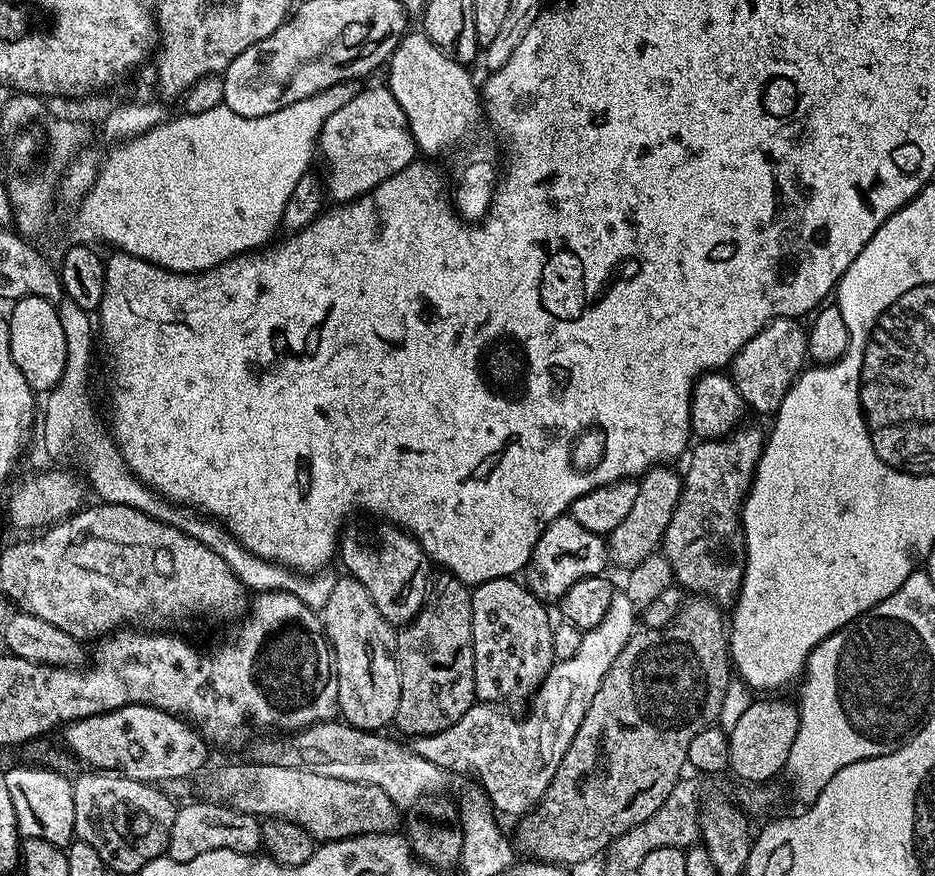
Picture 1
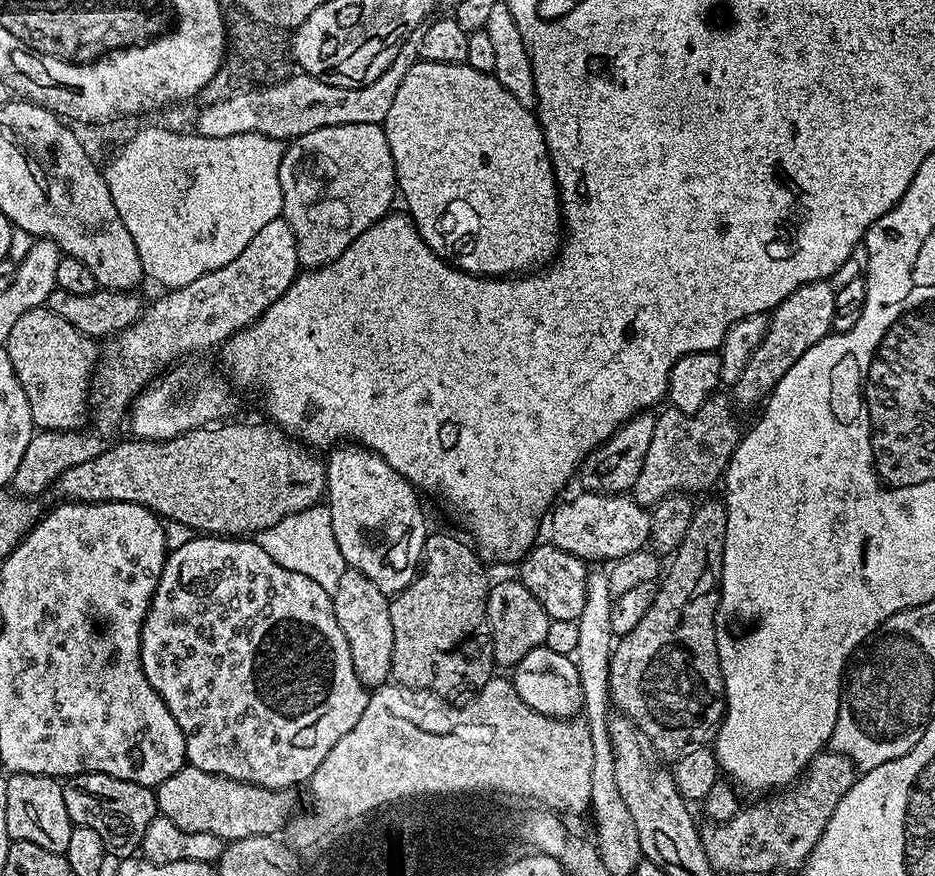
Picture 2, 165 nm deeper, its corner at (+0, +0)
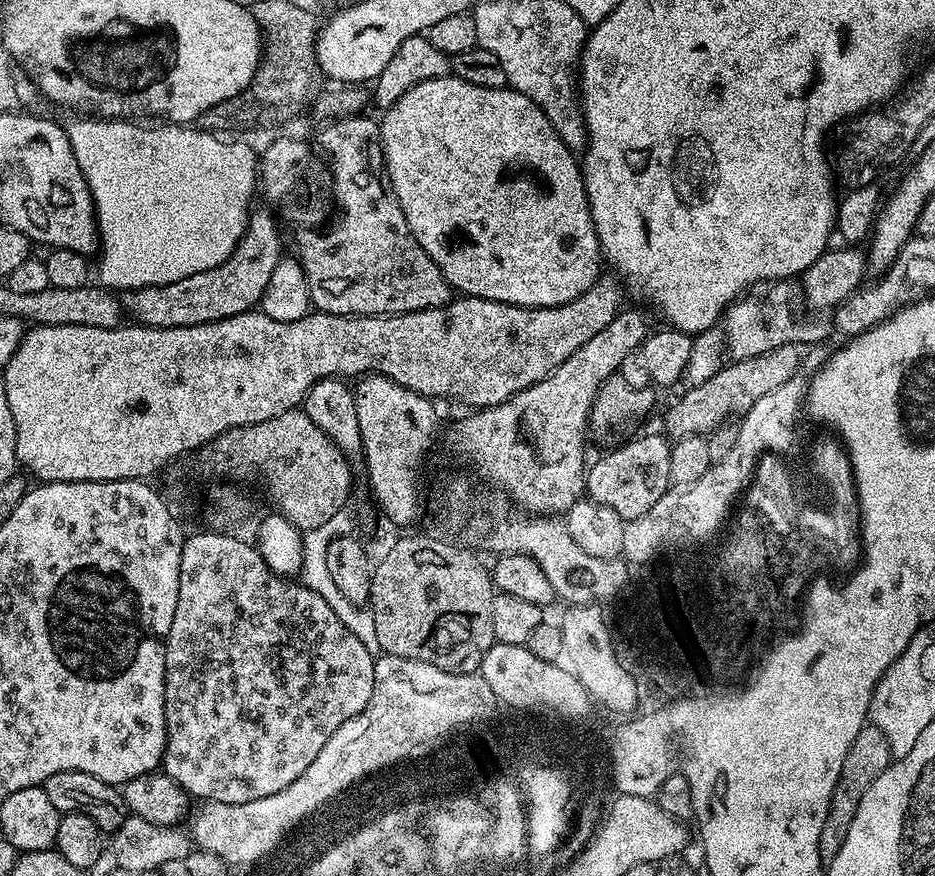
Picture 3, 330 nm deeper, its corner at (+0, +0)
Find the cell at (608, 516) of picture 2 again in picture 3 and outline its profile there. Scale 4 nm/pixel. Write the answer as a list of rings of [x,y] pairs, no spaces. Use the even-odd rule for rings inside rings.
[[[663,435],[660,436],[640,436],[598,457],[593,464],[591,461],[586,472],[587,499],[608,506],[625,522],[646,514],[646,510],[650,510],[650,506],[654,506],[654,502],[658,502],[658,498],[662,498],[672,484],[672,444]]]

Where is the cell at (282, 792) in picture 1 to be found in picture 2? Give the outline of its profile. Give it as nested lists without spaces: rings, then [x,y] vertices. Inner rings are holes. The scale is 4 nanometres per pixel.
[[[191,766],[180,768],[178,774],[170,774],[170,778],[157,784],[154,791],[157,813],[170,818],[178,830],[190,834],[214,834],[225,842],[279,833],[296,804],[291,791],[263,788],[234,778],[215,776]]]

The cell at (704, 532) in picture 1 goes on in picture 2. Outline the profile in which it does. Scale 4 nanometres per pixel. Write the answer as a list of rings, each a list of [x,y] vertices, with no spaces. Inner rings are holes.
[[[818,280],[804,284],[794,294],[790,294],[778,307],[771,309],[768,316],[768,329],[758,342],[754,354],[750,354],[750,362],[746,362],[746,370],[731,385],[730,396],[737,405],[744,408],[752,408],[763,405],[771,396],[772,391],[778,386],[782,374],[810,350],[823,336],[832,332],[834,320],[834,298],[836,288],[828,280]]]

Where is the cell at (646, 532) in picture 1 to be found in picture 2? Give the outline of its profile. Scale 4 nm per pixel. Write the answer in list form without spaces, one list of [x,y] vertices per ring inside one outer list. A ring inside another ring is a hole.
[[[714,394],[698,410],[683,412],[671,406],[656,416],[654,438],[642,462],[642,474],[630,489],[641,506],[655,506],[673,494],[697,494],[719,481],[728,469],[730,458],[740,443],[742,427],[732,413],[734,404],[727,395]]]

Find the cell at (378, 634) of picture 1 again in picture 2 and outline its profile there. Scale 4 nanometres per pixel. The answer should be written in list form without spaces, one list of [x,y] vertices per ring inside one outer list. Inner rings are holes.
[[[345,567],[338,581],[338,590],[330,593],[334,614],[342,634],[350,642],[350,658],[354,658],[354,670],[361,684],[375,690],[392,674],[392,651],[394,650],[394,626],[390,626],[390,600],[358,570]]]

